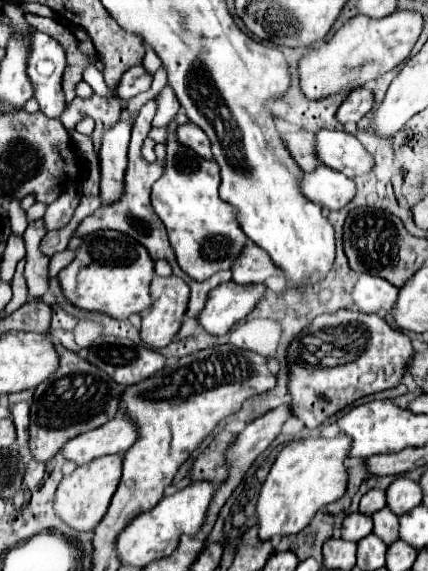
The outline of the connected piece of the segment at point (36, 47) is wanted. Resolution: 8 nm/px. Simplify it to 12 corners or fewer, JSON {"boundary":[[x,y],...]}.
{"boundary":[[40,31],[30,43],[26,75],[48,117],[60,117],[64,49]]}

